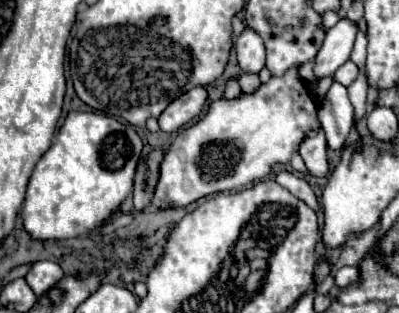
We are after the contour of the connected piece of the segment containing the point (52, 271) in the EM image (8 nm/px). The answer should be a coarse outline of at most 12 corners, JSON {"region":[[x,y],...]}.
{"region":[[36,261],[24,279],[36,295],[62,277],[58,263]]}

